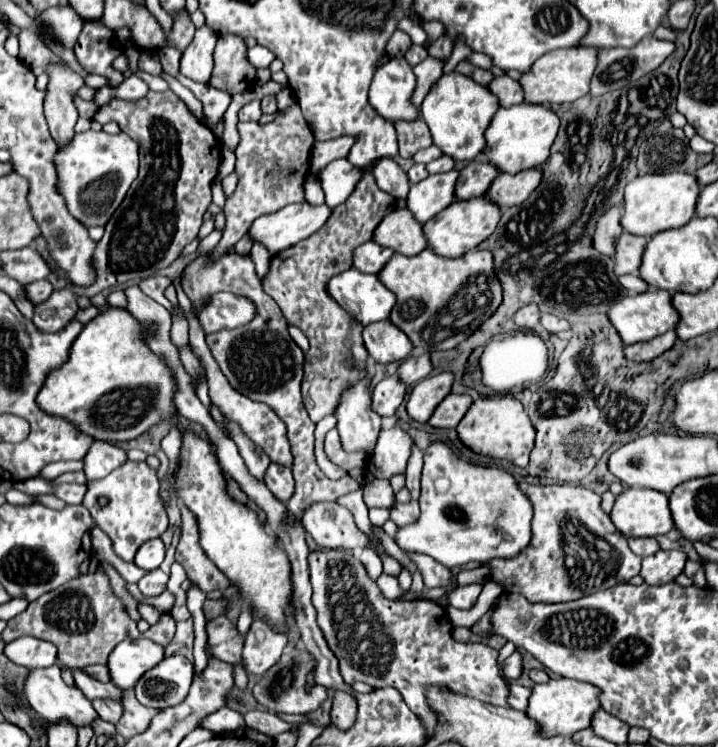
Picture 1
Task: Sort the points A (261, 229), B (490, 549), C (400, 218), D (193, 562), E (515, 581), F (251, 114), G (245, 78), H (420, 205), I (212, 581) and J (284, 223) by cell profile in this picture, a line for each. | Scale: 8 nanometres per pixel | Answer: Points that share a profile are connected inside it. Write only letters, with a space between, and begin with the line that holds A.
A J
B
C
D I
E
F
G
H

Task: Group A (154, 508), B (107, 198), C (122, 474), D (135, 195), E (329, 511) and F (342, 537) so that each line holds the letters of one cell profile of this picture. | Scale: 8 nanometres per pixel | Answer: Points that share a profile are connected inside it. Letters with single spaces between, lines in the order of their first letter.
A C
B
D
E F

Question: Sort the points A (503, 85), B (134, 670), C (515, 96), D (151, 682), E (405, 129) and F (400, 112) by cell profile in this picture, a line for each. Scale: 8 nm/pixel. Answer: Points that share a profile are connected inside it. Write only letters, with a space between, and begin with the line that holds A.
A C
B
D
E
F

